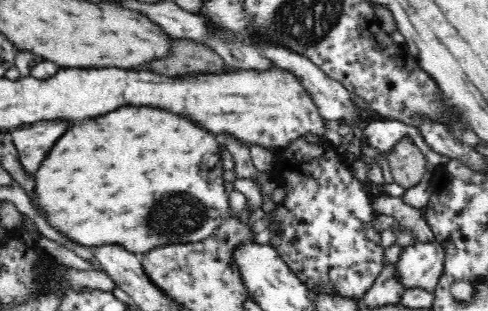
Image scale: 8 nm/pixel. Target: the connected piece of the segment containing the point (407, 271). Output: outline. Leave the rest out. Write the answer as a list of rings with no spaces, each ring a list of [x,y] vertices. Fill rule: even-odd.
[[[432,239],[405,246],[397,262],[403,282],[408,288],[425,287],[434,291],[445,264],[446,252],[442,243]]]

